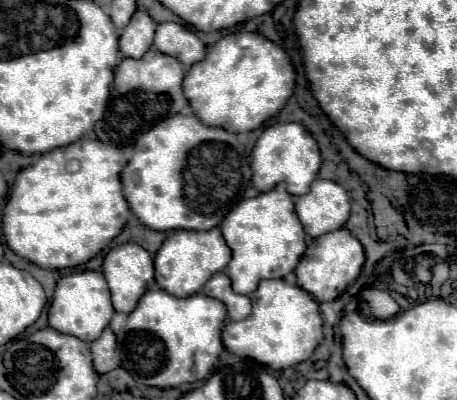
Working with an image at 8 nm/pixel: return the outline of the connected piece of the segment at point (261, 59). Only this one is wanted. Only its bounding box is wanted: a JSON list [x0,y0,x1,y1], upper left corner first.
[183,33,295,133]

